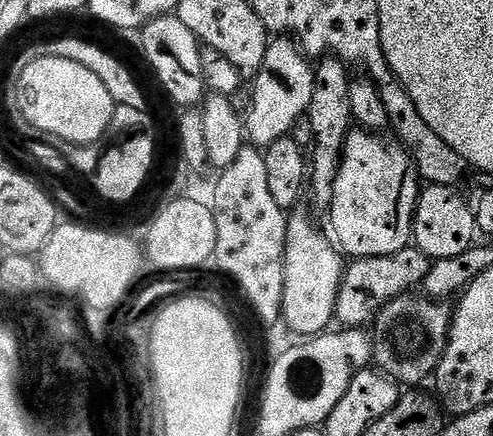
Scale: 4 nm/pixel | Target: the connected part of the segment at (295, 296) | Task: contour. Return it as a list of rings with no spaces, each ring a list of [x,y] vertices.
[[[294,211],[287,219],[281,314],[291,331],[308,338],[326,331],[332,325],[329,323],[334,323],[337,295],[347,264],[334,241],[326,233],[325,237],[316,222],[301,211]]]

